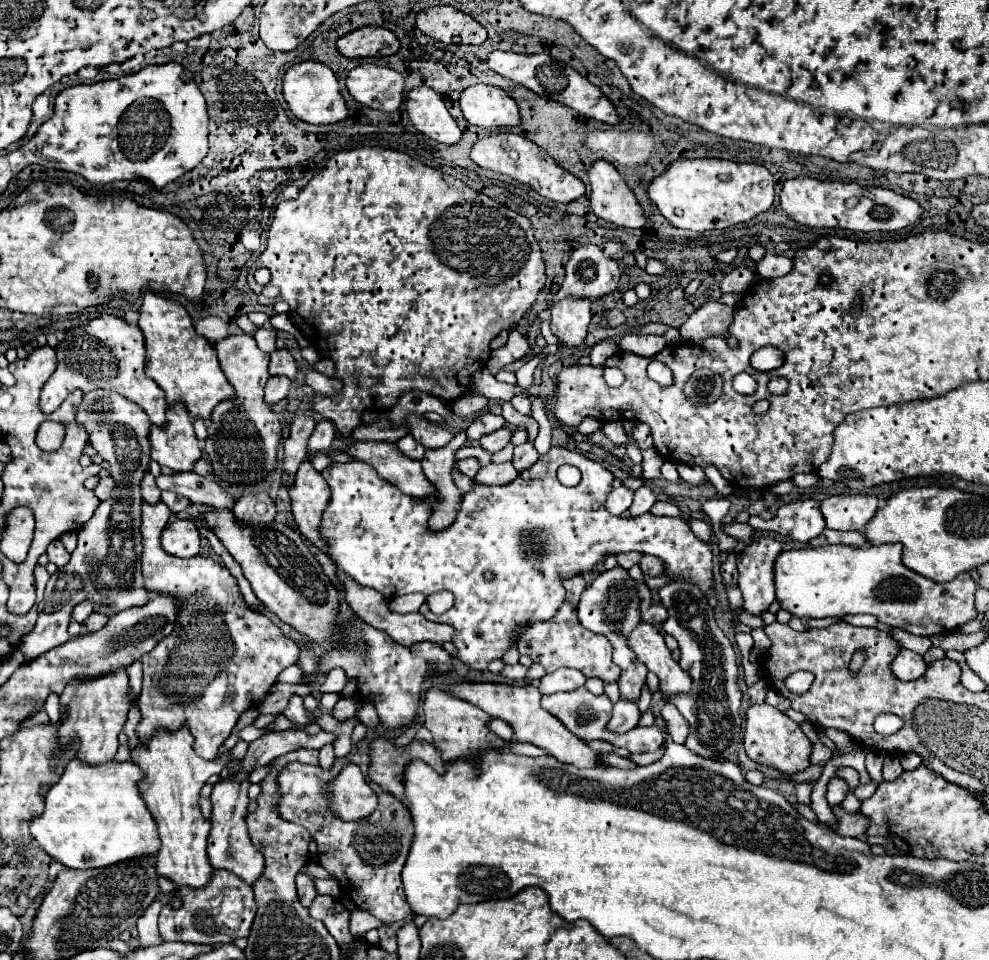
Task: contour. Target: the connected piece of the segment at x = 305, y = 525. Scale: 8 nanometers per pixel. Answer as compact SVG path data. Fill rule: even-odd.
M302 462L296 472L294 486L290 488L292 514L300 534L318 546L322 552L328 550L328 542L320 534L322 514L330 502L330 488L322 474L312 468L310 462Z

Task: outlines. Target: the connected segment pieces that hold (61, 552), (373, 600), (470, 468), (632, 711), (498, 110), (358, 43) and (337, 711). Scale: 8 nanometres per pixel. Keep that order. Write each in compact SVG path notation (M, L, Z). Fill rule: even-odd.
M54 540L50 546L48 546L48 558L50 558L50 562L54 562L58 568L62 568L62 566L66 566L68 564L68 560L70 560L70 554L66 552L66 548L62 546L62 542L60 540Z
M340 568L336 570L336 576L338 576L338 580L340 580L342 586L344 586L344 598L346 598L346 602L350 604L350 608L354 610L354 614L360 616L364 622L372 624L374 628L386 632L386 634L388 634L392 640L396 640L398 644L402 644L402 646L412 646L412 644L424 642L424 640L442 644L442 642L446 642L446 640L452 640L452 630L454 630L454 628L450 628L448 624L430 622L430 620L426 620L420 612L416 612L416 614L396 614L396 612L392 612L392 610L388 608L386 598L380 596L380 592L374 592L372 588L364 588L364 586L356 584L356 580L352 580L352 578L350 578L348 574L344 574Z
M474 458L458 460L458 462L456 462L456 468L458 468L462 474L470 476L470 478L474 478L474 476L476 476L476 472L480 470L480 466L478 466L478 460L474 460Z
M618 700L614 704L614 710L612 710L612 718L608 722L608 730L610 732L616 732L616 734L622 734L622 732L628 732L630 728L634 728L638 724L638 718L640 718L640 710L638 710L638 704L636 702L628 702L628 700Z
M488 84L466 88L466 92L460 96L460 106L466 122L482 130L514 128L520 124L516 102L504 90Z
M378 26L358 28L338 40L338 50L346 58L380 58L392 56L400 50L400 42L394 32Z
M340 700L334 710L332 710L332 716L338 720L338 722L344 722L344 720L350 720L356 716L356 704L352 700Z

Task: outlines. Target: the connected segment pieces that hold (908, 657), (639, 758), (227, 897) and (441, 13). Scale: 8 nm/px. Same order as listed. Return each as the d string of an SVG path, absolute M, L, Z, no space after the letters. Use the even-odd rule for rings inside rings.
M900 650L894 658L890 670L898 680L916 680L926 672L926 662L920 654L910 650Z
M658 748L656 752L630 753L628 759L638 764L638 766L644 766L644 764L652 764L662 754L664 754L664 748Z
M216 870L212 876L212 884L200 890L180 888L178 896L182 898L182 908L174 910L166 904L160 912L160 936L164 942L192 942L192 944L230 944L236 938L246 938L250 934L250 926L256 914L256 902L252 886L246 884L232 872ZM216 896L222 896L220 904L212 904Z
M432 6L418 12L416 26L426 36L440 40L444 44L482 44L486 40L486 30L472 16L452 8L452 6Z

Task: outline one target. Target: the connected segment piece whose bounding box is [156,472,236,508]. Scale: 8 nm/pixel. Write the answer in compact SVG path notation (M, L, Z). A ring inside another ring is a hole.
M186 472L182 476L160 474L156 478L156 486L160 490L172 490L196 504L208 504L216 508L232 508L236 504L236 498L226 492L214 478L204 478L194 472Z

